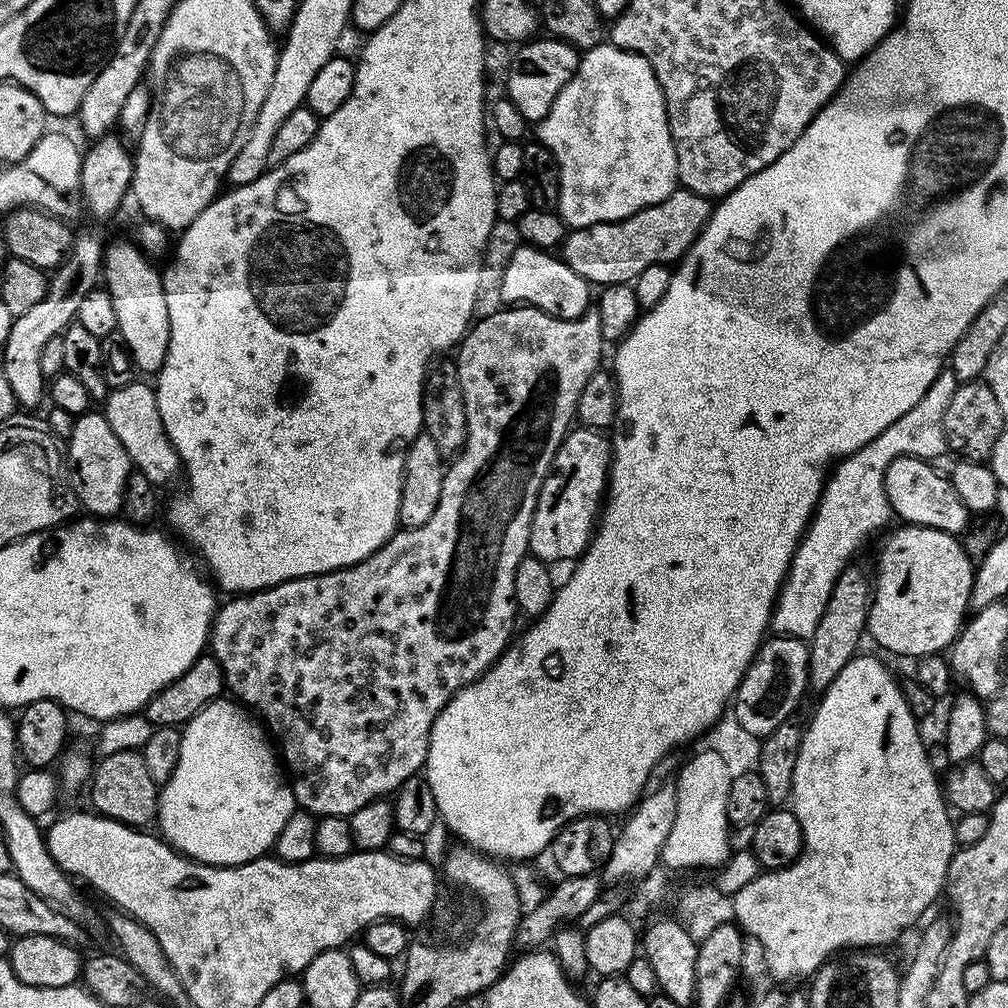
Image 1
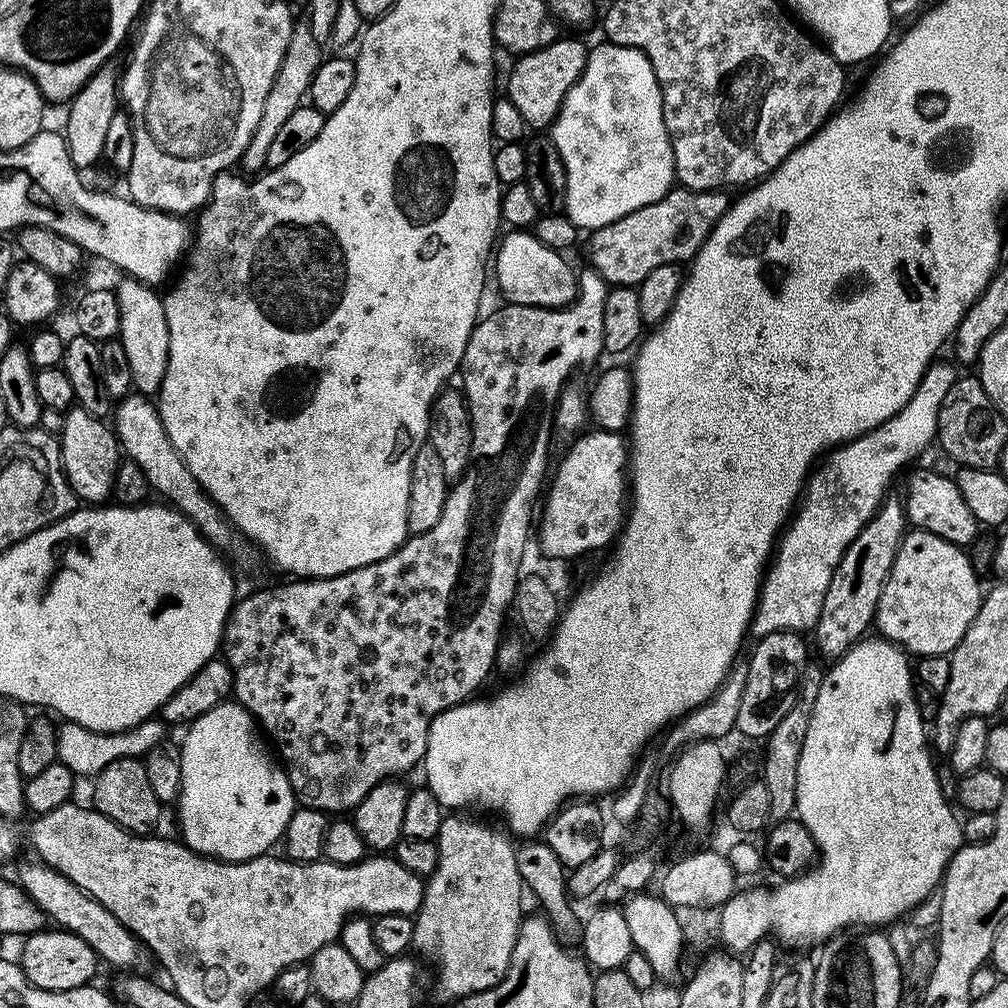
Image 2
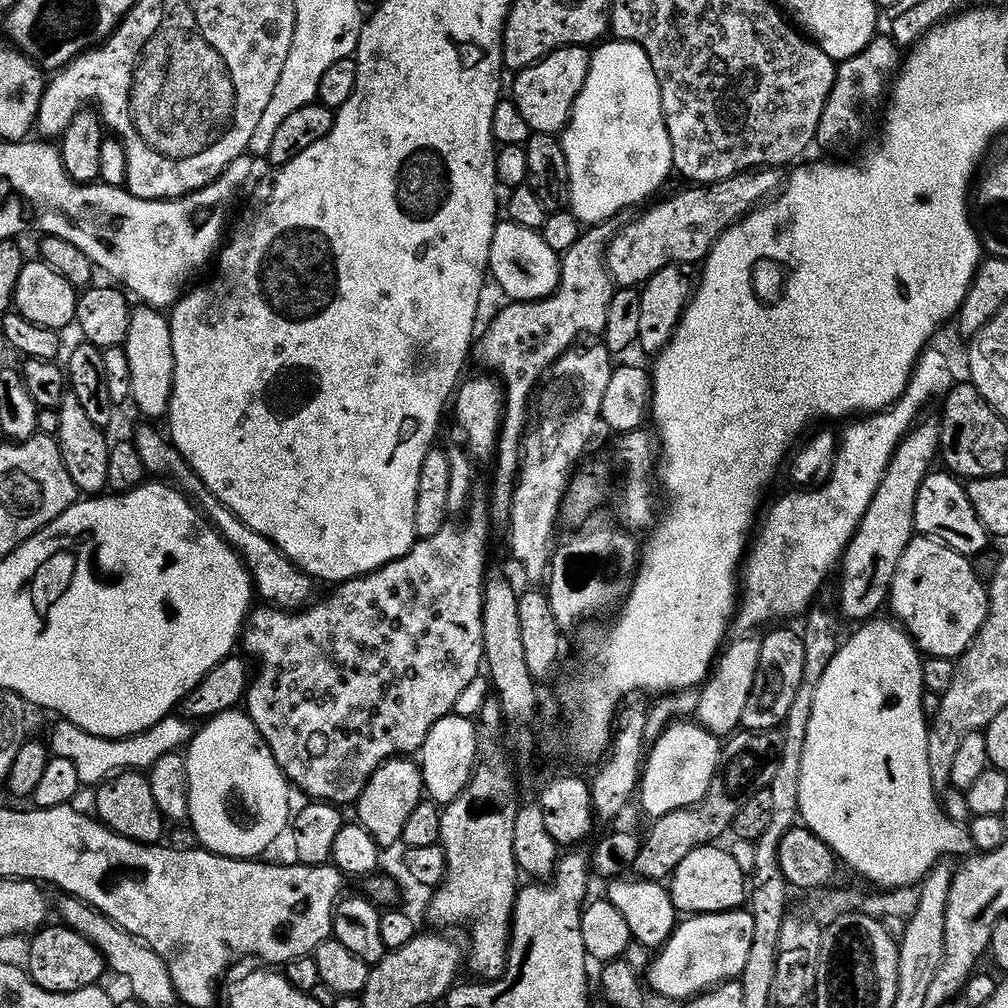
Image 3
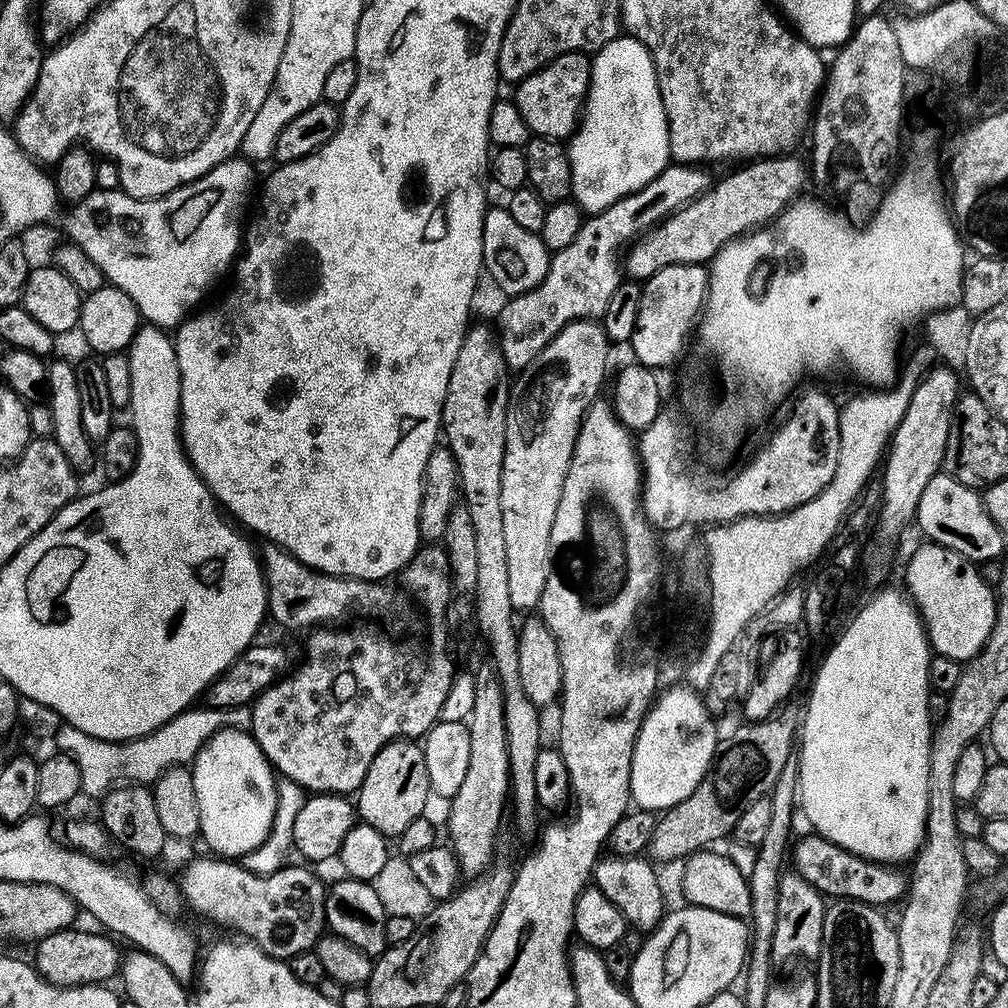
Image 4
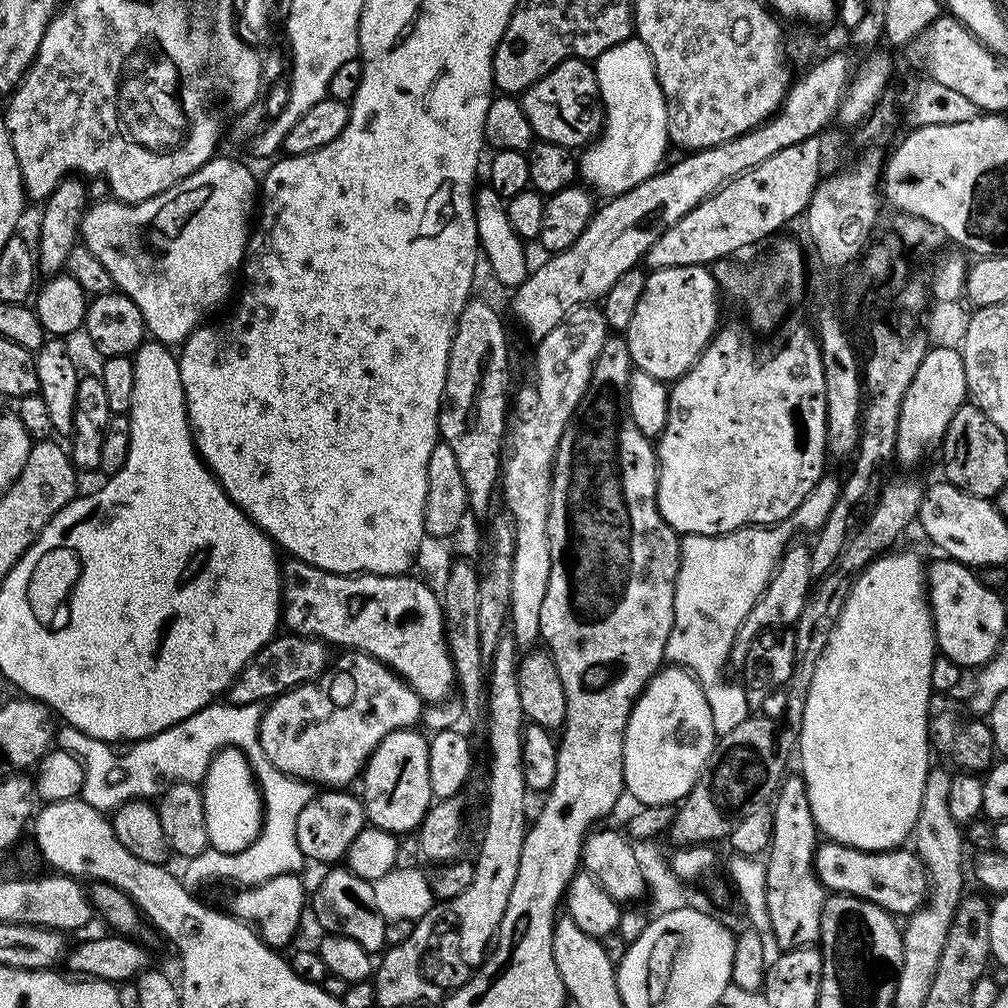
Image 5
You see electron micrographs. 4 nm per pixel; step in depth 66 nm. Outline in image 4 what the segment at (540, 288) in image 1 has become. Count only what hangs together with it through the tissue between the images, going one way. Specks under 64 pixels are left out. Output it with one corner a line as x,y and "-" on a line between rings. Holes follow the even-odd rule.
489,207
484,214
482,226
482,254
484,255
483,271
492,275
492,280
511,298
529,292
546,278
550,253
537,233
522,230
514,218
510,218
507,207

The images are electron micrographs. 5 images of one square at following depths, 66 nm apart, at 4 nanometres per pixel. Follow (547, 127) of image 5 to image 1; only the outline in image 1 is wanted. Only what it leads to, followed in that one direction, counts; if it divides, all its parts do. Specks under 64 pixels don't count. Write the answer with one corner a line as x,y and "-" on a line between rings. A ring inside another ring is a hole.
533,38
515,49
516,57
508,68
508,92
506,98
518,106
522,118
529,122
539,122
550,114
554,98
562,94
566,82
574,78
580,65
581,53
574,46
551,38

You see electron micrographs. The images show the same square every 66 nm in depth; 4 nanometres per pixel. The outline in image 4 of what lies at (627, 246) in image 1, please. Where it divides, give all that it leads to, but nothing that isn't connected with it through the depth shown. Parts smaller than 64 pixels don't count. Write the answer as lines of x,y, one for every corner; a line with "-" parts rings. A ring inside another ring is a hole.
781,154
779,156
766,156
745,163
737,172
724,176
720,181
713,183
707,192
695,196
688,204
683,204
679,210
667,216
661,224
649,228
643,236
636,237
627,249
622,260
622,268
628,272
633,281
643,282
648,280
662,266
674,266
675,264
702,264
707,265
722,246
726,246
732,240
738,239
744,233
753,231
763,225
769,224
775,216
781,216
788,205
801,195
804,188
804,172
806,176
806,164
796,157
796,154

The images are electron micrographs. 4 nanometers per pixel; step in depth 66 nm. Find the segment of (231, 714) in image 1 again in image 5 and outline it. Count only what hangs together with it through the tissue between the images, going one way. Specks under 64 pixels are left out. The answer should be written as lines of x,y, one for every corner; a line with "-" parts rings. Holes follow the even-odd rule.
223,748
210,762
202,791
209,845
220,853
246,851
255,842
264,820
264,801
247,756
239,748

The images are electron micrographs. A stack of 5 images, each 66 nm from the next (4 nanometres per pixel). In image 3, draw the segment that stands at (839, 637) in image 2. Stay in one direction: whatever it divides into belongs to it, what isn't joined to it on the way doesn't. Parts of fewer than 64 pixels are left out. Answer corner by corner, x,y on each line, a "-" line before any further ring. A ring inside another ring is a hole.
927,418
913,424
894,450
886,474
882,474
882,482
878,490
874,490
874,498
870,506
866,506
866,514
862,514
838,564
838,612
843,619
845,616
848,620
864,622
875,617
880,607
885,607
894,570
898,570
898,558
902,558
902,550
906,550
914,535
914,498
918,498
918,486
922,486
922,478
933,471
932,459
937,459
939,451
940,425
935,419

